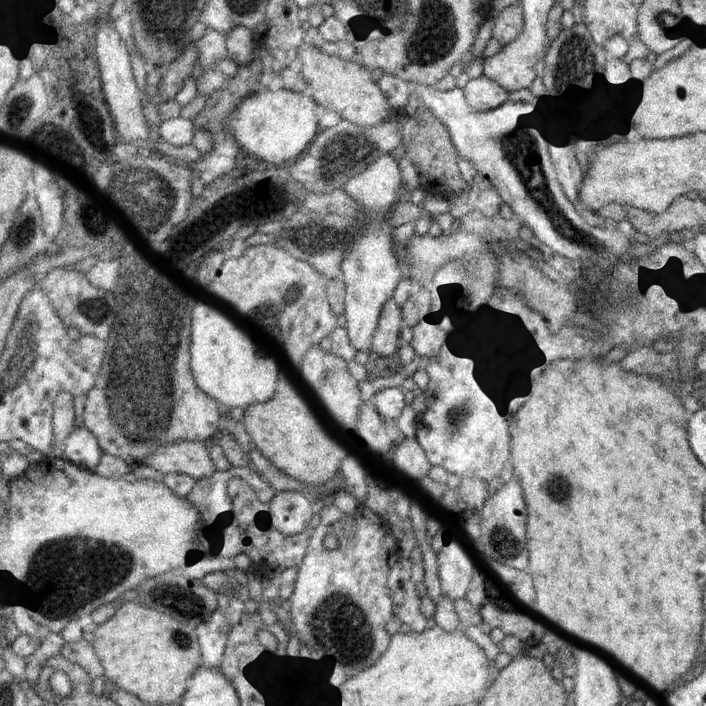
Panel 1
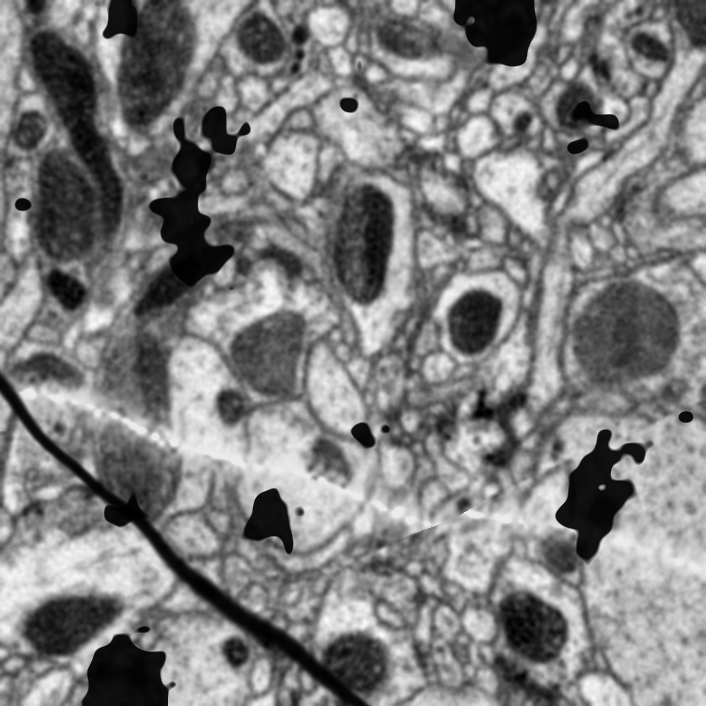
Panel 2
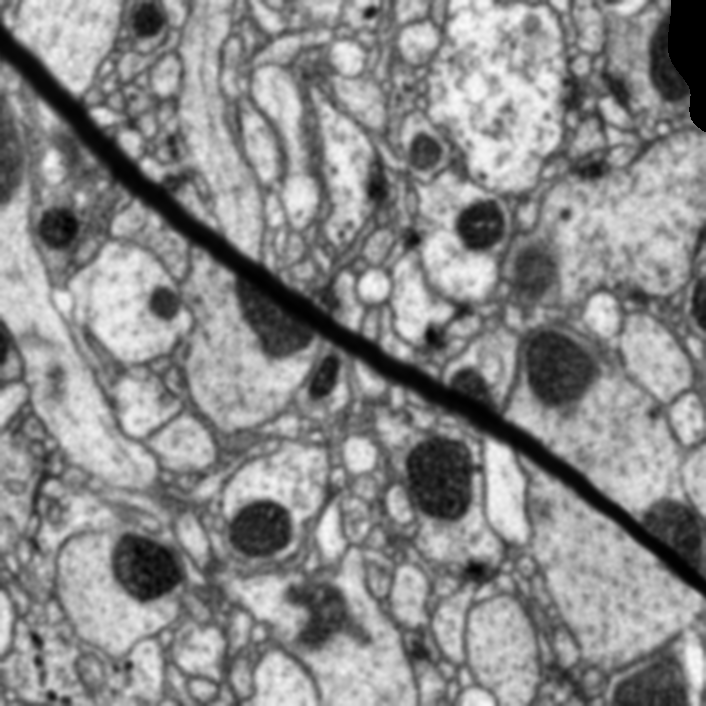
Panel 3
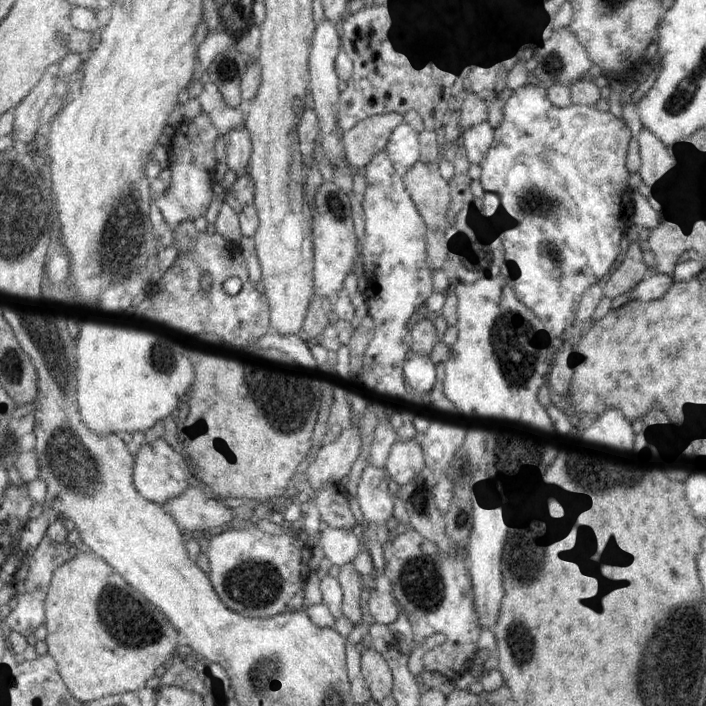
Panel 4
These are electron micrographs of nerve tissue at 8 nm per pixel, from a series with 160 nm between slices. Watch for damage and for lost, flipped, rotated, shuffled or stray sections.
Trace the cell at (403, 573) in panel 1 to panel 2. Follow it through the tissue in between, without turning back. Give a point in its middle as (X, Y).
(449, 672)

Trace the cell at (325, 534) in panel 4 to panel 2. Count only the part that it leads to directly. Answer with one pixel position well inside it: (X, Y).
(473, 556)

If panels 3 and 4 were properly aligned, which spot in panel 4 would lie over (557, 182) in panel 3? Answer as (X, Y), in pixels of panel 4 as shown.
(602, 306)

